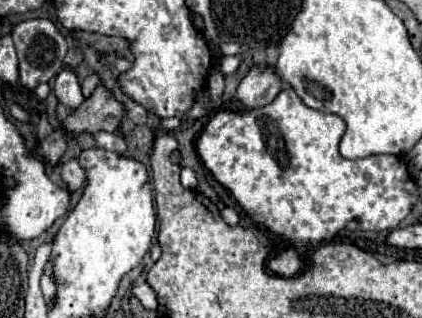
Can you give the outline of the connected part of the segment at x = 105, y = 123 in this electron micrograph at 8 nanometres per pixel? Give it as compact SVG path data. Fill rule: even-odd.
M100 84L100 86L94 90L94 94L92 94L90 98L86 98L86 100L82 102L82 106L76 108L74 114L70 114L70 116L64 120L64 126L62 126L62 128L68 130L68 132L98 132L98 130L106 130L106 132L118 132L118 134L122 136L122 132L120 132L122 116L124 116L124 106L118 104L118 100L114 100L114 94L112 94L110 90L106 90L104 84Z

